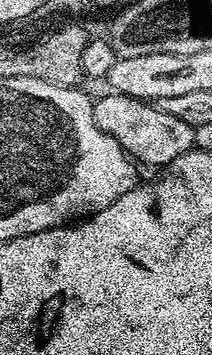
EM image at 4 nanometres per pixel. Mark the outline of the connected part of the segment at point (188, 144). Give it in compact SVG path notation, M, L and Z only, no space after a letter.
M119 93L107 94L100 100L97 98L92 105L96 129L107 138L109 135L112 138L109 140L123 147L137 164L149 163L152 167L163 168L179 155L184 155L196 147L196 128L191 127L186 121L178 121L178 117L160 110L145 100Z

